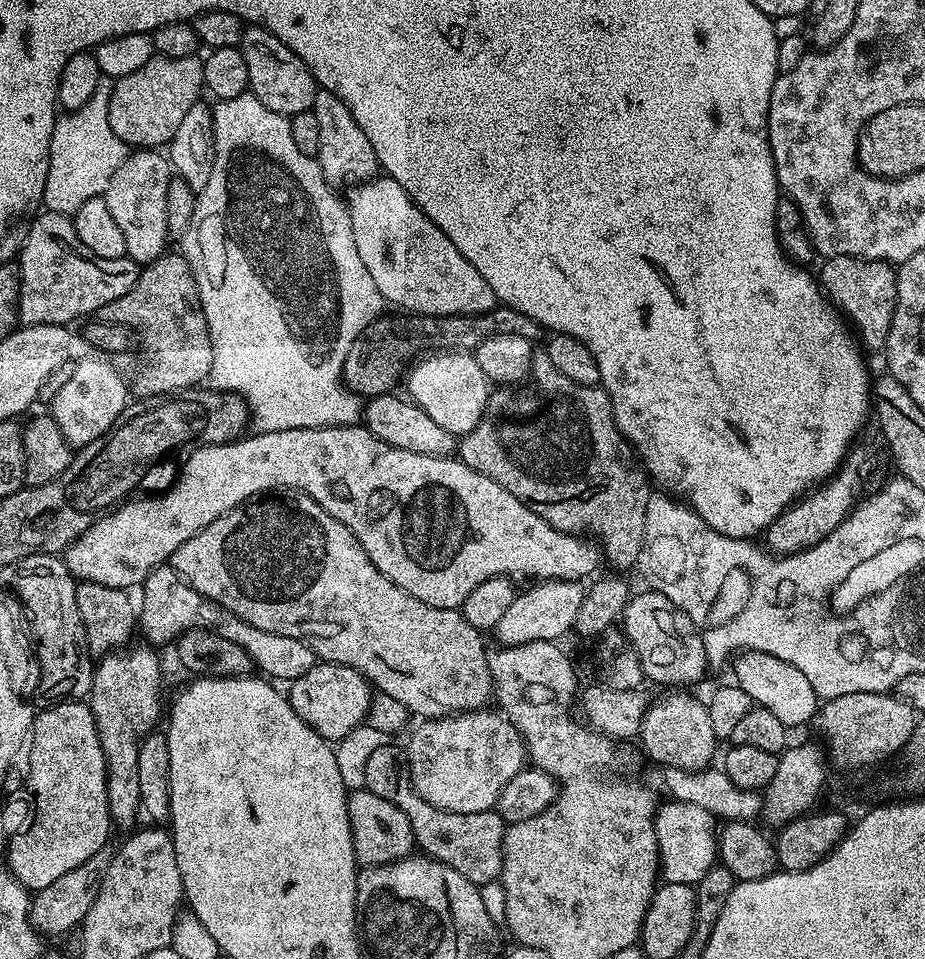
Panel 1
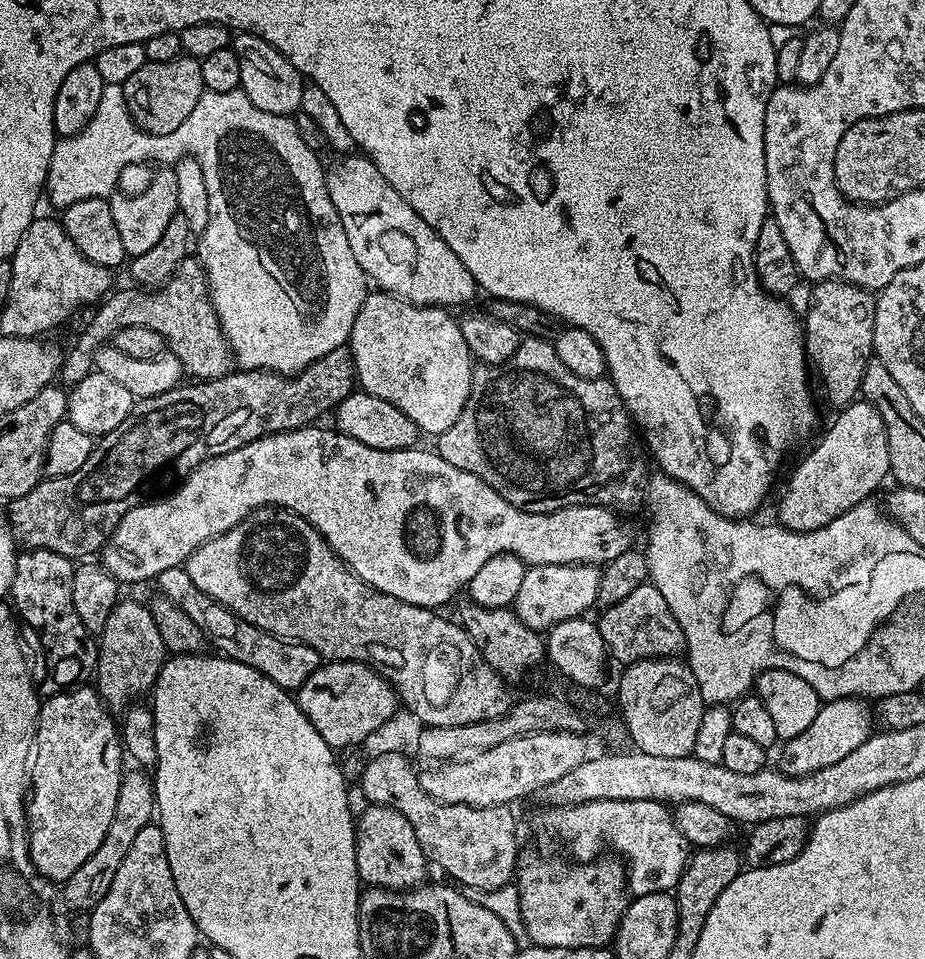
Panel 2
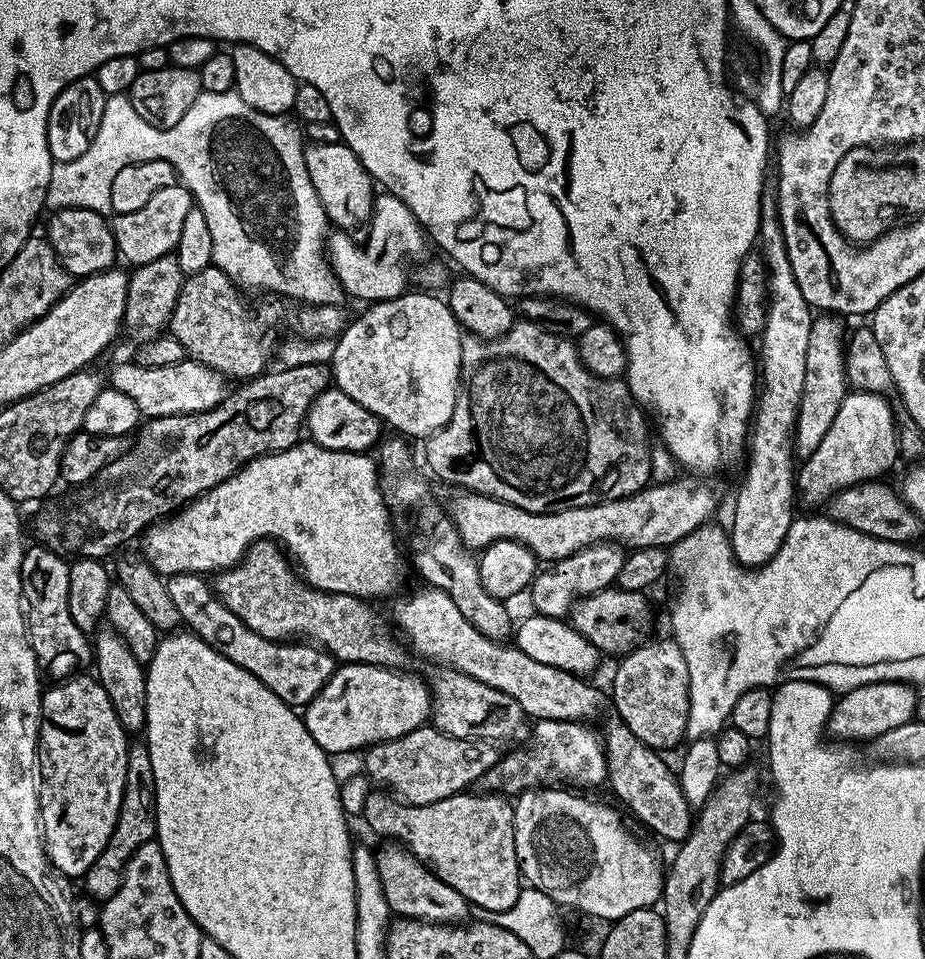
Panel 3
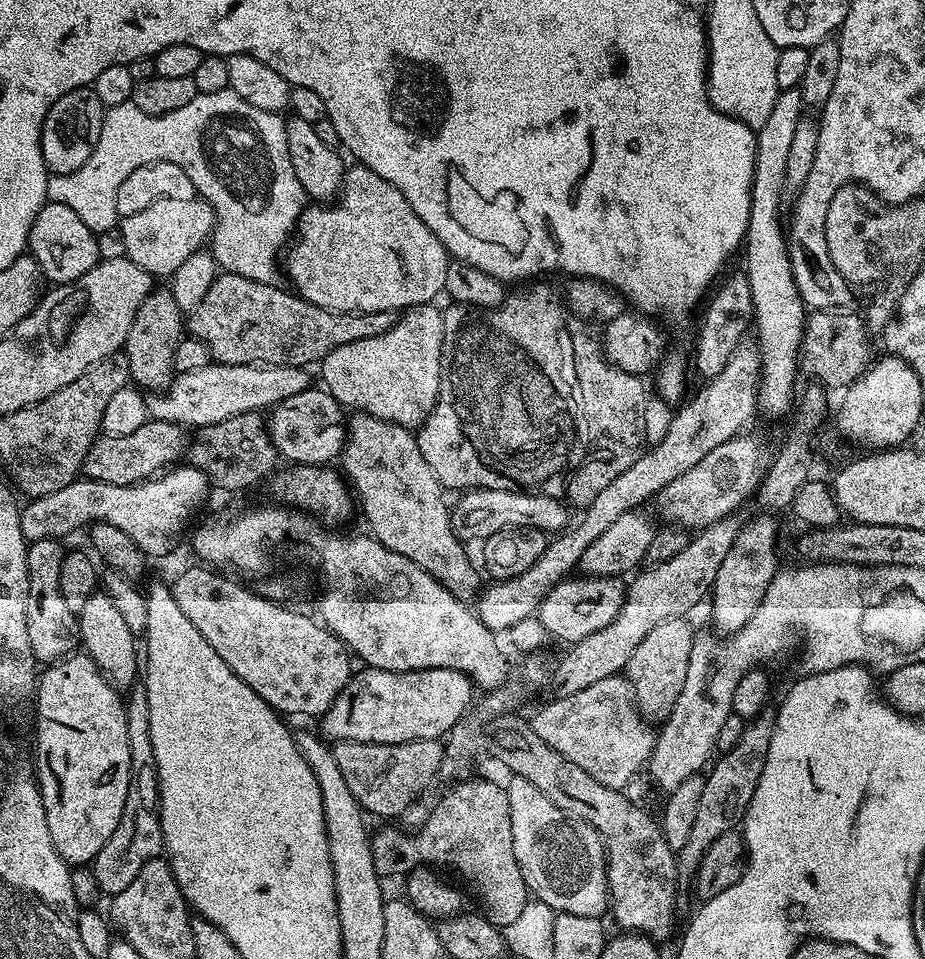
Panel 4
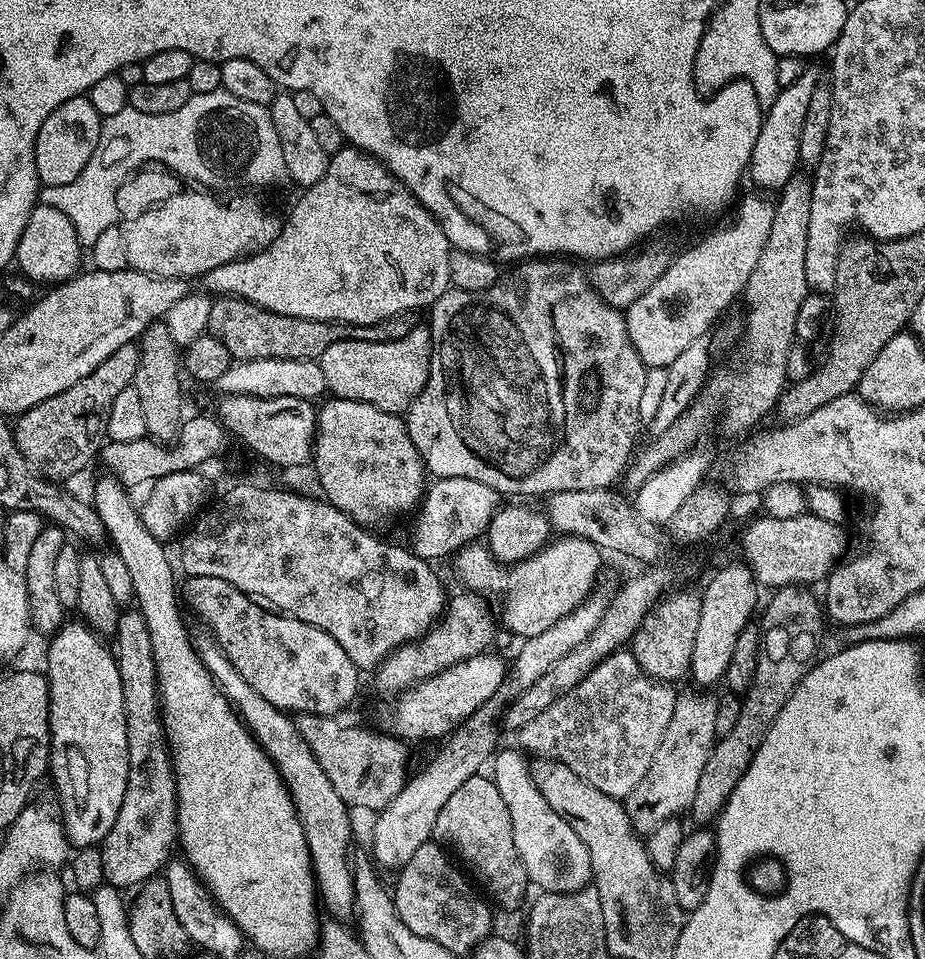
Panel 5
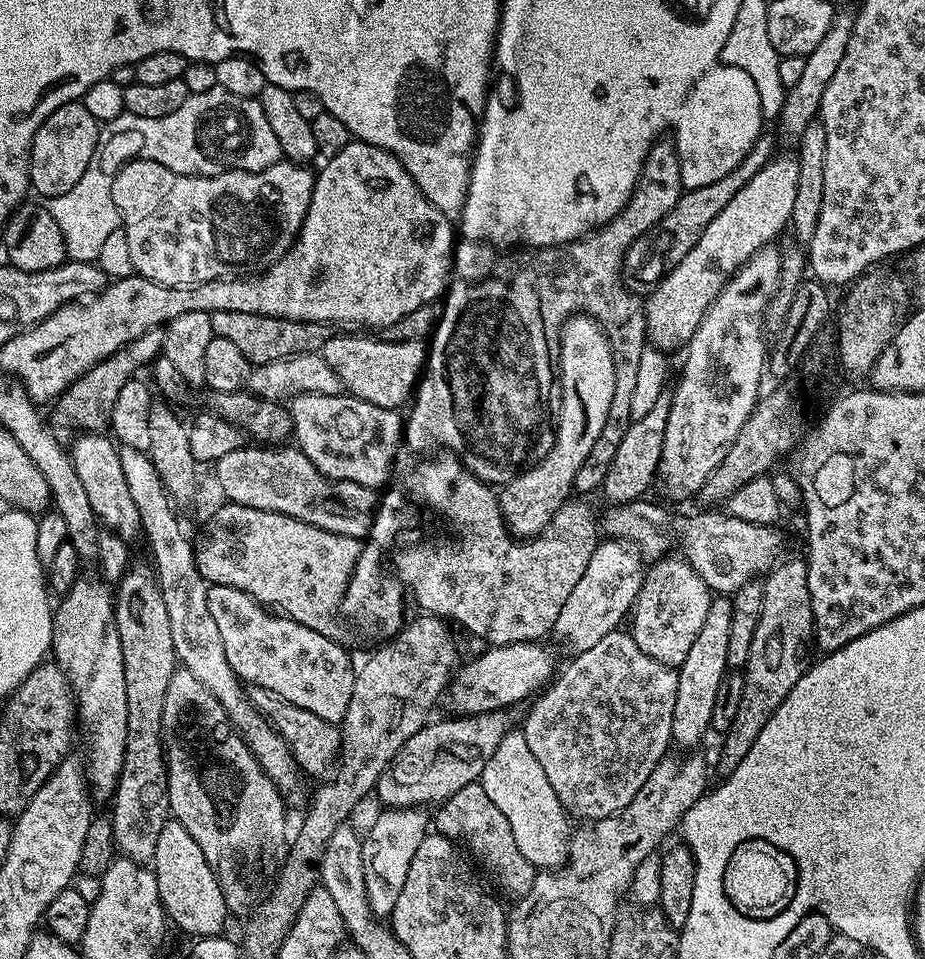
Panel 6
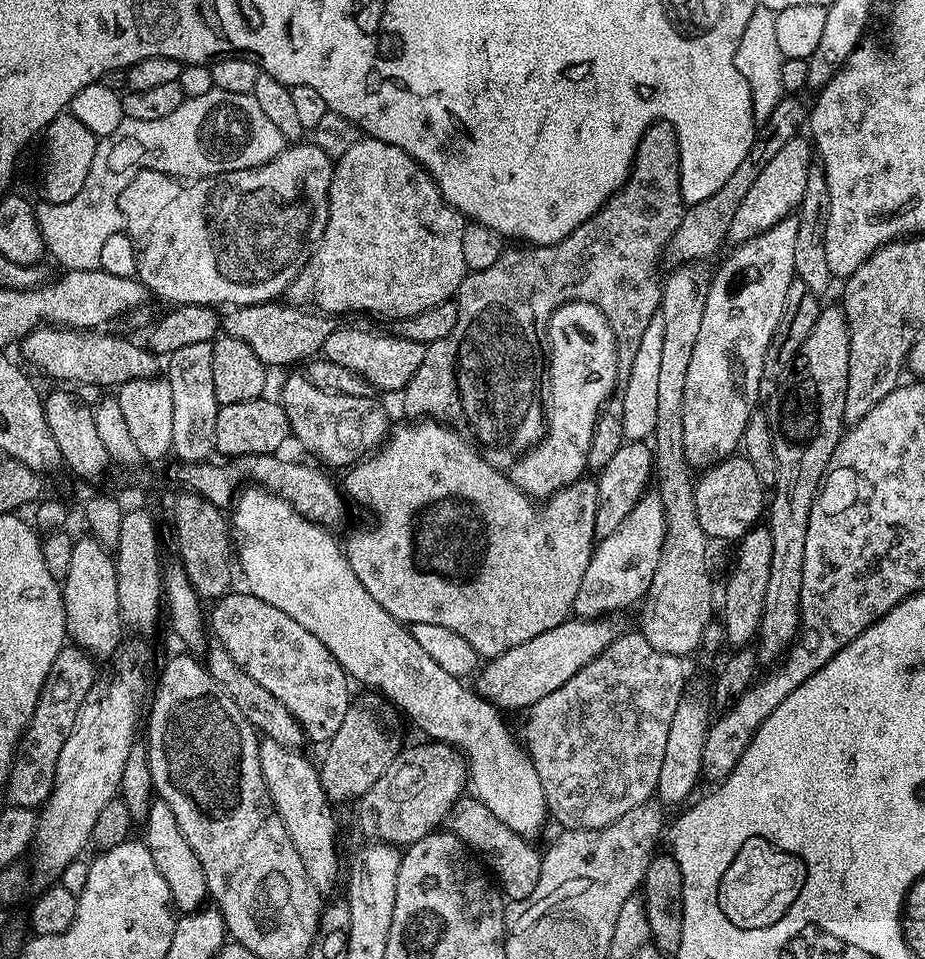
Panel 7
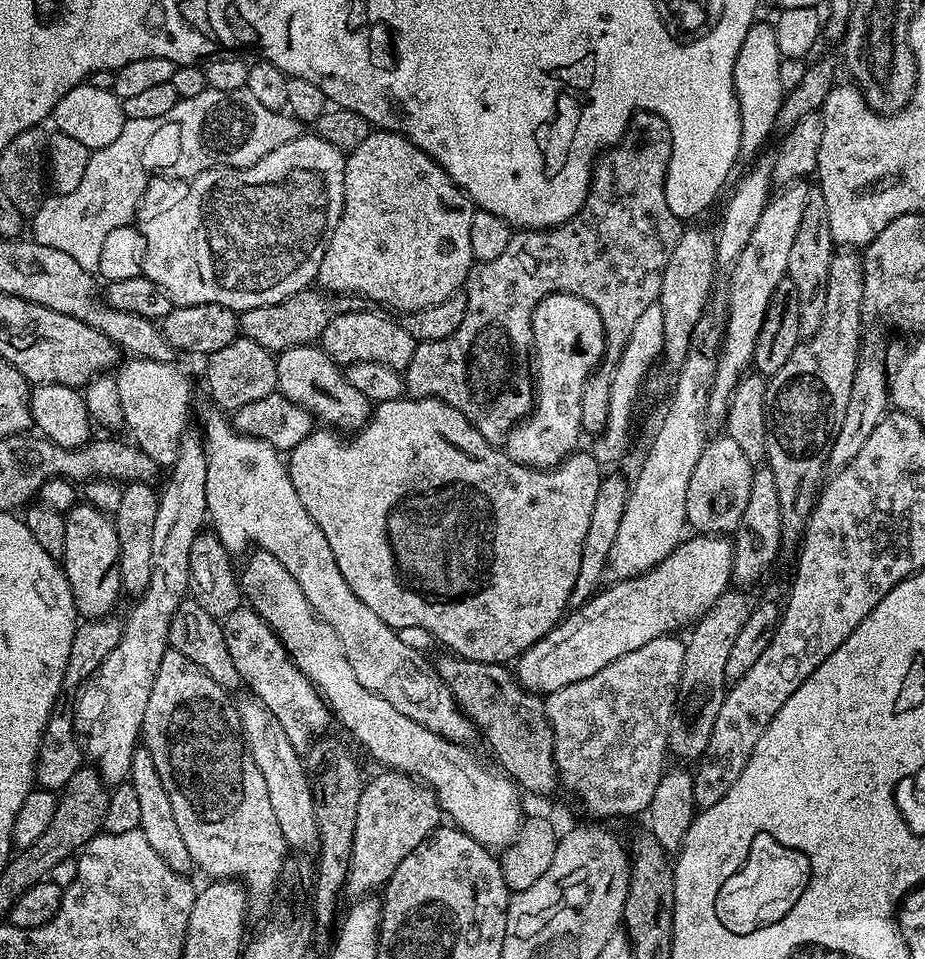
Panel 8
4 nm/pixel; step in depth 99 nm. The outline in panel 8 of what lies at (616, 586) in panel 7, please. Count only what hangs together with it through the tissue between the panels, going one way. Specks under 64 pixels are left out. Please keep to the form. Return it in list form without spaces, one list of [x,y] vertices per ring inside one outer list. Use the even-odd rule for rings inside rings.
[[[705,314],[694,326],[686,358],[675,373],[676,386],[672,390],[668,413],[640,464],[636,481],[633,479],[628,489],[626,510],[606,562],[605,581],[615,582],[641,576],[658,566],[662,558],[677,551],[680,541],[685,539],[684,528],[689,527],[686,490],[690,490],[690,474],[694,474],[694,466],[698,466],[698,458],[706,443],[704,415],[716,369],[716,353],[720,351],[720,341],[723,339],[724,325],[719,315]]]

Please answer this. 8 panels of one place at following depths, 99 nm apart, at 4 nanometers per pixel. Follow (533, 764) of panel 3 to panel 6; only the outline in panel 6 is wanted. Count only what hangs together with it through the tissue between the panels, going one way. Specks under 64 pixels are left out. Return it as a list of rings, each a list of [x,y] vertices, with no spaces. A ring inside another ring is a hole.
[[[624,630],[606,634],[606,638],[602,638],[602,642],[590,646],[590,650],[575,653],[569,660],[572,661],[565,668],[563,665],[555,679],[535,697],[536,705],[523,717],[522,731],[526,738],[526,746],[530,746],[530,754],[534,754],[534,758],[538,758],[538,763],[542,765],[546,778],[550,778],[550,786],[554,786],[554,794],[558,794],[558,802],[573,817],[589,816],[589,821],[595,822],[605,820],[608,816],[613,816],[615,812],[621,812],[632,801],[634,794],[638,794],[638,790],[642,790],[642,782],[646,782],[646,778],[650,778],[650,774],[658,767],[661,760],[669,755],[668,748],[670,749],[672,744],[674,702],[678,698],[678,671],[662,662],[654,662],[654,658],[642,654],[642,650],[638,650],[638,642],[634,642],[632,635]]]

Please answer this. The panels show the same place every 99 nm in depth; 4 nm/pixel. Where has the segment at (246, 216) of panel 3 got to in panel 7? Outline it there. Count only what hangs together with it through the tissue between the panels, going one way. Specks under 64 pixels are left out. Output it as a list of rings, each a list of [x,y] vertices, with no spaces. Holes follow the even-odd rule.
[[[211,88],[206,94],[189,96],[174,110],[174,114],[166,114],[166,118],[158,118],[154,122],[138,122],[123,119],[109,136],[101,136],[94,160],[82,185],[82,190],[62,205],[37,203],[35,205],[38,226],[42,230],[44,250],[49,257],[53,256],[64,270],[94,270],[102,262],[102,245],[108,241],[110,234],[122,231],[123,216],[119,212],[117,196],[125,186],[126,174],[133,170],[153,168],[166,175],[179,178],[184,182],[198,180],[202,176],[215,176],[218,172],[233,172],[257,168],[270,162],[286,146],[282,134],[277,127],[266,118],[266,113],[258,106],[258,102],[246,94],[230,94],[226,90]]]

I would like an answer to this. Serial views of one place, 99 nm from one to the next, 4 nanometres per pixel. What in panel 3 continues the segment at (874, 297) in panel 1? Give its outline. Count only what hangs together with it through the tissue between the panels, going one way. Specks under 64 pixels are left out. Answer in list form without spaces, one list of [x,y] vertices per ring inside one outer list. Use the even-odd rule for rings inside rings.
[[[820,314],[812,322],[810,346],[806,346],[806,382],[796,423],[796,454],[800,458],[806,458],[818,450],[822,438],[826,438],[826,430],[830,430],[830,425],[850,391],[844,365],[846,331],[843,323],[845,321],[836,314]]]

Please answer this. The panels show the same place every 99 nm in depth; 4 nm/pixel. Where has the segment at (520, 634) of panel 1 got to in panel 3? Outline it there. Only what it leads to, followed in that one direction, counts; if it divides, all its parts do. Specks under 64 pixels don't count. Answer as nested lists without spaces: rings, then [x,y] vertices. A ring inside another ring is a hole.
[[[615,542],[591,544],[581,552],[570,554],[566,558],[549,563],[545,570],[537,571],[532,579],[530,589],[534,598],[537,613],[546,616],[567,617],[578,600],[590,594],[598,594],[602,590],[613,587],[618,578],[618,570],[622,570],[625,549]]]

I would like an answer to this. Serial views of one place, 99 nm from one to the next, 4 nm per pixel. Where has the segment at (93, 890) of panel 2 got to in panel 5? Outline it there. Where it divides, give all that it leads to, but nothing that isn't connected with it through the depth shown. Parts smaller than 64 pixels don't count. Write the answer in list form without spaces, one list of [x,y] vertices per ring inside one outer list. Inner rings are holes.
[[[139,610],[121,611],[114,639],[114,655],[118,674],[122,678],[122,702],[126,710],[128,777],[118,818],[114,818],[114,826],[110,826],[110,834],[106,834],[99,849],[105,881],[127,890],[153,879],[168,863],[170,852],[177,843],[176,774],[172,771],[172,754],[168,738],[164,735],[154,646],[151,645],[150,630]]]

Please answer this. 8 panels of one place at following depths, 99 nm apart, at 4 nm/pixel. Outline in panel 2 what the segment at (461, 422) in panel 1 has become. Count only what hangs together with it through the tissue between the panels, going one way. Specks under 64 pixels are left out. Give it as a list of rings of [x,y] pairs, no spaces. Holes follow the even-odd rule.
[[[372,290],[352,327],[350,355],[359,387],[398,406],[424,434],[450,430],[472,389],[474,357],[452,316],[447,308],[412,304],[390,292]]]

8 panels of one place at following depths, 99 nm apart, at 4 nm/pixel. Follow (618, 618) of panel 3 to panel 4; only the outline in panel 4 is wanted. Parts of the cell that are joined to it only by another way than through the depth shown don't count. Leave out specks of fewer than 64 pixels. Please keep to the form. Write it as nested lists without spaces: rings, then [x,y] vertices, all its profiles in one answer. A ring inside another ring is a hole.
[[[589,576],[572,580],[565,578],[554,585],[540,603],[538,613],[542,626],[551,637],[565,640],[565,645],[576,644],[582,638],[594,634],[594,630],[602,630],[602,626],[610,626],[614,618],[618,618],[618,610],[622,610],[625,585],[611,576]]]

